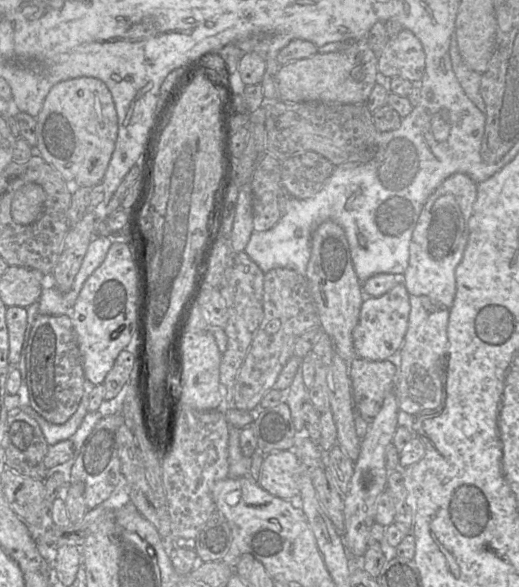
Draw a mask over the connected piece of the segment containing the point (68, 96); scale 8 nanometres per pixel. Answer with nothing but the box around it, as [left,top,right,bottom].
[33,77,118,187]

